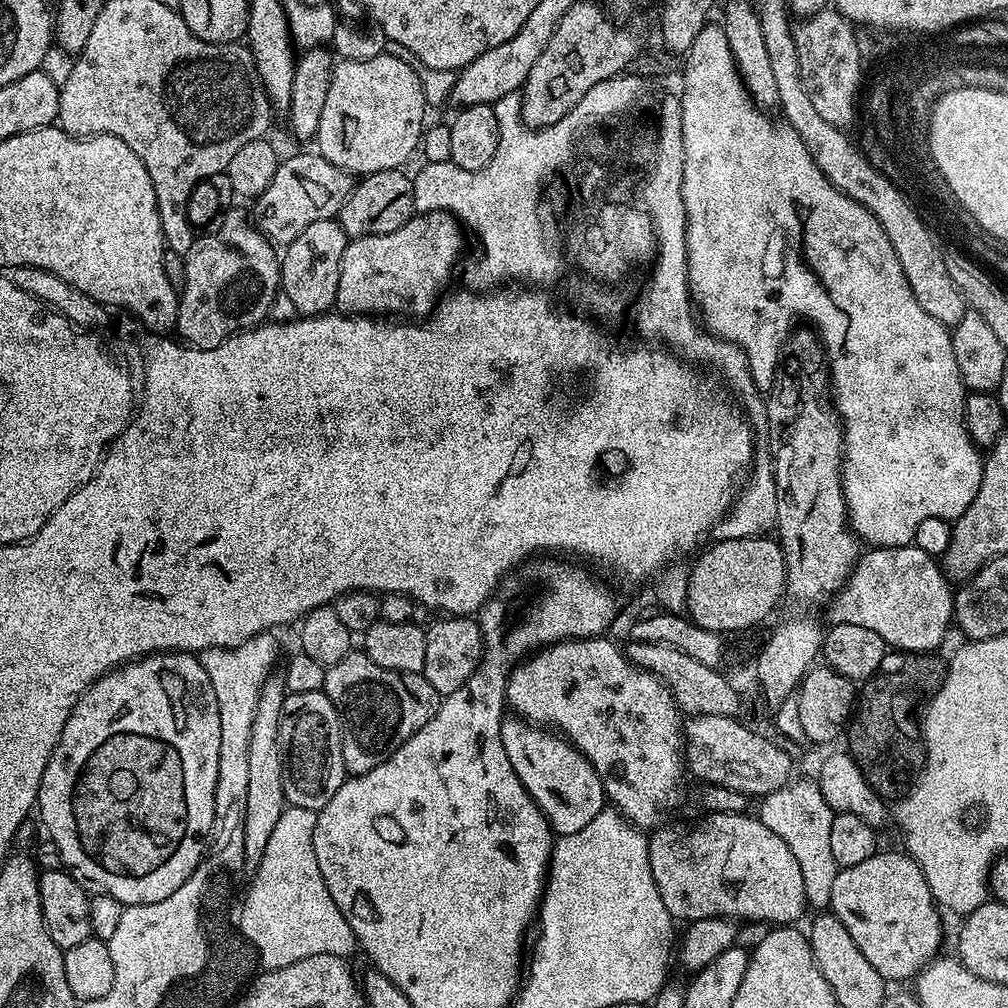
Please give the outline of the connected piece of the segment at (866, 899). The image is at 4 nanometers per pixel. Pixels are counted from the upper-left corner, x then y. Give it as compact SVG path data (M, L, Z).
M878 850L858 866L839 869L830 895L830 911L850 930L850 938L866 954L866 962L885 982L911 981L937 959L944 943L941 909L930 894L918 862L903 850Z

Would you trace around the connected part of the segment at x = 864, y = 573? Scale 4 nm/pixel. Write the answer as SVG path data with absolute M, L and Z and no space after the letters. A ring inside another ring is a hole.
M914 546L872 548L856 561L843 588L827 605L832 624L866 626L892 650L935 653L954 620L954 592L941 565Z

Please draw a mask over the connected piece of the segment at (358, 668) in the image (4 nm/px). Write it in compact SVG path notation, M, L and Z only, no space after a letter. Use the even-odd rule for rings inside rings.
M353 650L348 653L346 658L327 665L324 670L322 691L330 698L340 719L345 773L354 776L374 770L374 766L389 760L414 733L422 730L422 726L426 726L426 722L430 722L430 718L434 718L434 714L442 703L440 693L434 690L434 686L430 686L430 682L426 682L426 678L422 674L386 670L375 664L363 650Z

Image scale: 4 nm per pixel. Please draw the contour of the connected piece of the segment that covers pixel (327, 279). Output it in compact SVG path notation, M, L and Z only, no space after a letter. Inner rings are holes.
M339 219L310 222L294 242L290 242L282 252L280 260L279 291L294 302L294 310L300 316L323 316L336 308L338 278L342 270L342 254L350 237L345 234Z

